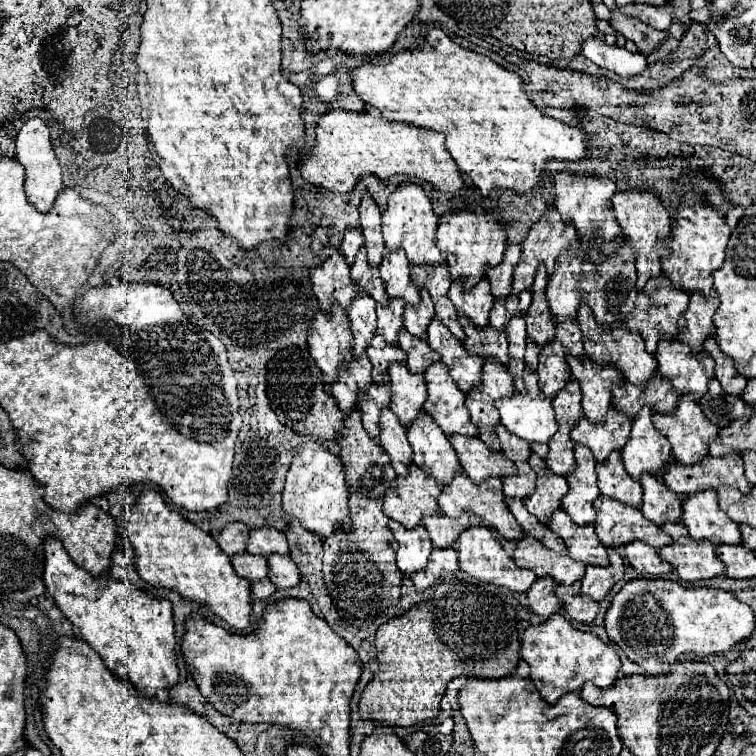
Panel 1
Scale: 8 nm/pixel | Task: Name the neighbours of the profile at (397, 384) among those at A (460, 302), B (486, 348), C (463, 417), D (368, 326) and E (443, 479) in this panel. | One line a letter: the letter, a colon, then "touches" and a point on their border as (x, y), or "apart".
A: apart
B: apart
C: touches (426, 392)
D: apart
E: touches (415, 419)

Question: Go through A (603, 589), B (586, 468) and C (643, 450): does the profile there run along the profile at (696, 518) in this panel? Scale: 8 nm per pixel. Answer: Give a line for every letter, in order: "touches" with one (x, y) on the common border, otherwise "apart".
A: apart
B: apart
C: apart

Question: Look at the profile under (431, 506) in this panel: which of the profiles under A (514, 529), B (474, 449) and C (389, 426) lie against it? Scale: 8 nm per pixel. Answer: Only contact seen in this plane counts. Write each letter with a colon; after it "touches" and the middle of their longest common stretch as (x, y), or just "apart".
A: touches (437, 501)
B: apart
C: touches (408, 471)

